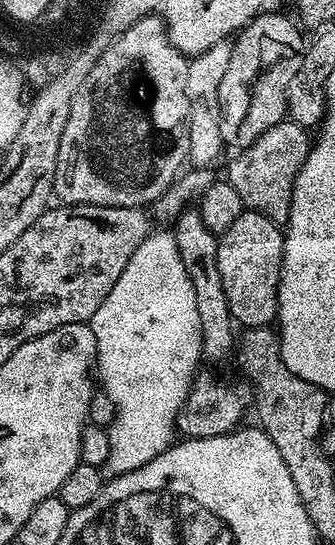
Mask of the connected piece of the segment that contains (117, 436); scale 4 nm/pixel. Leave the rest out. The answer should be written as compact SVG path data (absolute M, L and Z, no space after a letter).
M149 232L134 255L130 255L126 271L118 275L118 283L114 283L110 295L106 295L102 307L94 311L90 322L96 340L98 381L100 373L103 392L110 395L116 408L112 424L107 426L110 455L106 469L112 475L129 473L150 463L150 459L173 444L176 416L180 414L188 388L192 385L198 369L196 364L202 361L202 329L198 321L194 283L190 283L190 275L186 275L186 267L182 267L182 255L178 255L171 232L160 232L164 233Z

